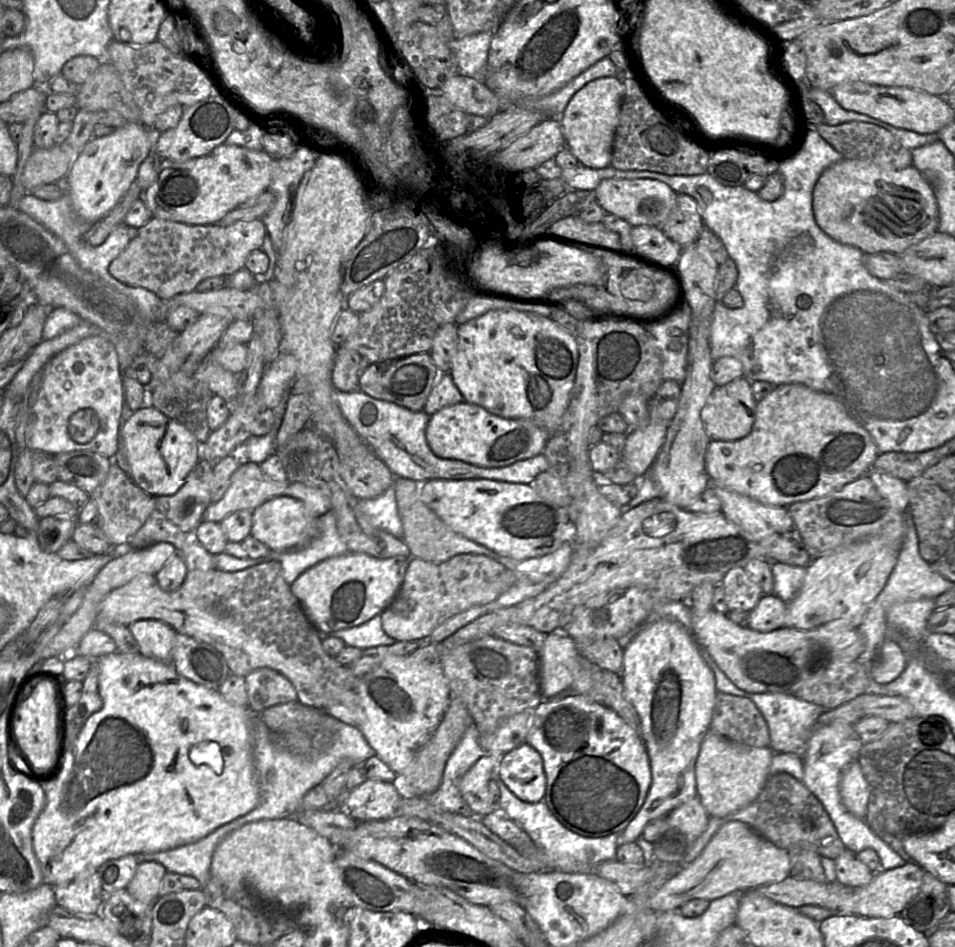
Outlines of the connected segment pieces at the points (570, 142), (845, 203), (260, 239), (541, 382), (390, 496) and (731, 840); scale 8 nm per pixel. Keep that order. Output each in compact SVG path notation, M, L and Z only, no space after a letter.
M615 76L595 79L573 95L559 117L565 146L570 149L581 165L593 169L610 166L624 94L625 86Z
M843 158L822 172L813 190L813 213L816 223L825 234L865 254L890 252L900 255L933 235L939 226L939 208L933 187L918 169L912 166L902 170L887 170L860 159Z
M152 217L136 230L125 250L110 264L109 272L129 286L144 287L160 299L169 300L194 291L207 278L228 277L239 271L254 250L262 249L265 236L262 219L231 225L191 225Z
M514 309L490 310L457 326L457 350L448 373L464 401L502 418L531 420L551 434L568 407L574 387L579 358L576 340L548 315Z
M393 485L377 497L359 499L357 505L370 518L373 526L383 529L398 538L403 538L403 525L399 516Z
M739 821L724 824L702 853L662 886L650 899L654 911L672 912L693 899L715 900L733 892L753 890L790 877L788 851L776 847L749 825Z

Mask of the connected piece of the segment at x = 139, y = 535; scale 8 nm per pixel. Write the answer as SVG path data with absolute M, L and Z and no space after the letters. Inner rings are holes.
M155 509L143 526L128 539L126 546L136 549L165 542L172 544L177 551L181 551L188 536L189 533Z

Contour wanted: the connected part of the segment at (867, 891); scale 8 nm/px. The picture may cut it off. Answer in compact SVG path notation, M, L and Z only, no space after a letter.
M915 862L875 873L873 880L858 891L855 915L890 918L899 915L919 891L925 871Z

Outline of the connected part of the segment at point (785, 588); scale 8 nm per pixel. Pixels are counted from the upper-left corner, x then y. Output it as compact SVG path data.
M772 563L771 571L774 580L773 594L788 604L801 589L806 568L783 563Z

